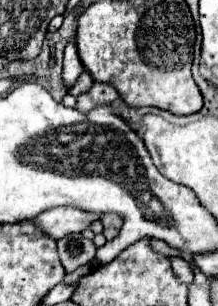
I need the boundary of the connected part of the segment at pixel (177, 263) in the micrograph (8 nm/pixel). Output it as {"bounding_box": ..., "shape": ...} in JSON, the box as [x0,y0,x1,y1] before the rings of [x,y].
{"bounding_box":[170,256,194,284],"shape":[[[174,256],[174,258],[170,258],[170,262],[172,262],[172,270],[174,270],[174,274],[176,274],[182,282],[190,284],[190,282],[194,280],[194,274],[192,274],[192,270],[190,270],[190,266],[188,266],[186,260]]]}

